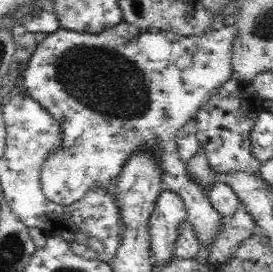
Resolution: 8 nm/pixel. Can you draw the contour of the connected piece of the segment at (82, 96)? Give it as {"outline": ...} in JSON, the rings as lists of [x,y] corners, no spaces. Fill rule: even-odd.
{"outline":[[[125,20],[111,32],[76,33],[60,27],[48,35],[32,53],[24,71],[26,87],[20,87],[60,121],[64,137],[41,167],[40,186],[46,201],[76,204],[92,188],[106,189],[133,153],[150,150],[160,164],[162,181],[183,200],[186,219],[207,251],[224,217],[209,204],[207,191],[189,179],[186,163],[177,152],[176,135],[234,76],[232,41],[236,31],[236,26],[226,25],[200,35],[169,33],[168,39],[174,41],[170,59],[158,63],[148,61],[133,38],[139,31]],[[178,59],[182,69],[176,65]],[[174,79],[178,81],[176,91],[170,89]]]}

